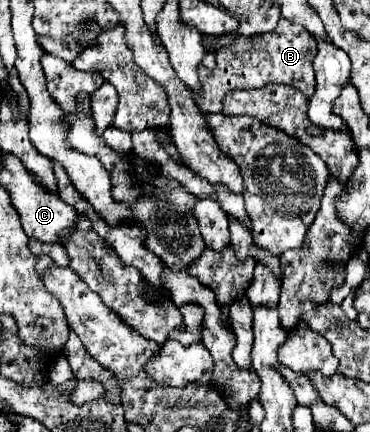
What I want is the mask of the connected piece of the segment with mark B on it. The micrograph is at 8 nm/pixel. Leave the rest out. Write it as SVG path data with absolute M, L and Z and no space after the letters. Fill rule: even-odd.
M280 18L274 32L242 36L234 48L224 48L218 54L218 66L214 72L200 70L204 86L202 96L194 96L202 112L222 112L222 98L234 88L254 90L264 84L288 84L300 88L308 98L314 94L314 70L312 60L316 56L316 40L304 26L298 26L286 18Z

